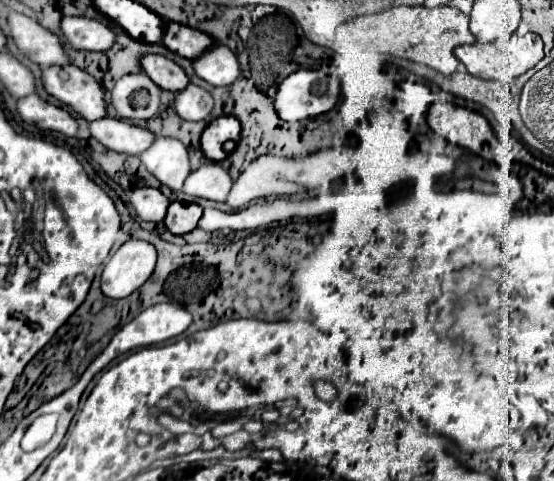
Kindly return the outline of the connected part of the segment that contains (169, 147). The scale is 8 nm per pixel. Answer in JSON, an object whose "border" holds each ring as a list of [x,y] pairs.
{"border":[[[155,138],[155,144],[151,144],[139,158],[161,184],[175,192],[183,188],[183,182],[191,172],[187,148],[175,138]]]}

